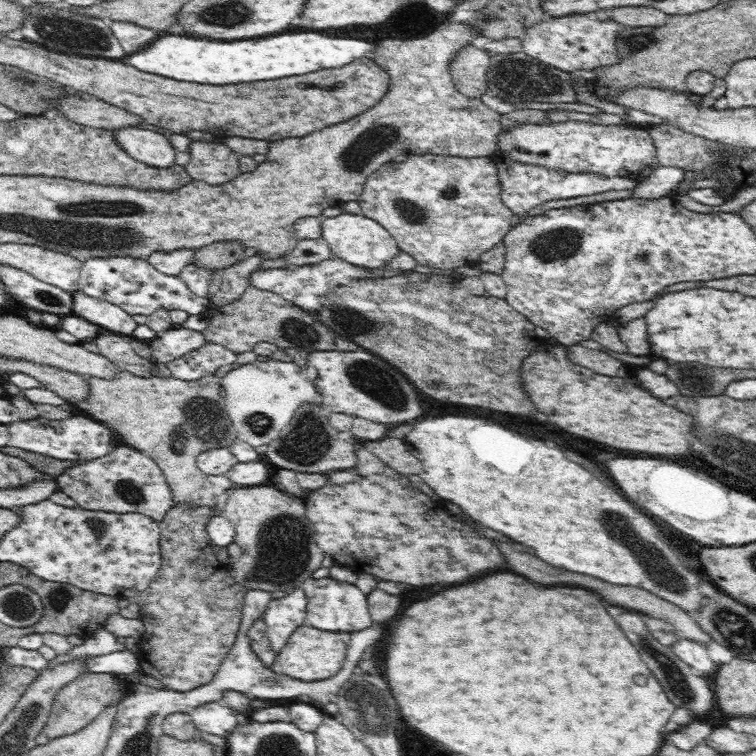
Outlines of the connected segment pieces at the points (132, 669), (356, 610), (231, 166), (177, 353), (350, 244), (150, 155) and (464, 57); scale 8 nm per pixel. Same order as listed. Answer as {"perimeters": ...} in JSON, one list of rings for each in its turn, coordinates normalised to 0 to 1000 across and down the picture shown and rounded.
{"perimeters":[[[[161,860],[161,862],[146,862],[146,865],[119,869],[112,876],[112,885],[119,890],[175,893],[184,889],[185,878],[176,861]]],[[[409,763],[399,770],[397,776],[406,788],[405,817],[401,823],[406,829],[450,837],[479,835],[492,828],[493,817],[488,810],[485,786],[471,774],[447,769],[438,763],[423,765],[423,767]]],[[[292,185],[283,188],[255,187],[249,193],[251,212],[243,222],[253,237],[272,243],[292,245],[317,230],[317,204]]],[[[231,433],[210,442],[205,448],[196,452],[198,468],[204,479],[224,480],[249,466],[271,458],[267,438]]],[[[451,282],[443,287],[426,288],[426,315],[431,317],[433,325],[442,337],[463,349],[472,349],[481,354],[500,354],[513,345],[521,344],[524,335],[530,333],[521,313],[500,294],[476,283]]],[[[165,168],[146,175],[152,190],[184,216],[206,222],[225,222],[231,218],[231,196],[220,179],[179,168]]],[[[622,60],[606,65],[593,81],[597,103],[612,127],[635,131],[646,123],[644,97],[649,77],[640,63]]]]}

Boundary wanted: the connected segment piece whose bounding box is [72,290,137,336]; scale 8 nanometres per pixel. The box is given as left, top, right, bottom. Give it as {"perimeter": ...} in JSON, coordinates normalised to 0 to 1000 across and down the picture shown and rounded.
{"perimeter":[[[106,384],[97,388],[95,413],[101,418],[130,430],[134,435],[138,431],[138,434],[143,434],[140,438],[165,444],[172,444],[181,433],[175,417],[157,405],[131,394],[122,394]]]}

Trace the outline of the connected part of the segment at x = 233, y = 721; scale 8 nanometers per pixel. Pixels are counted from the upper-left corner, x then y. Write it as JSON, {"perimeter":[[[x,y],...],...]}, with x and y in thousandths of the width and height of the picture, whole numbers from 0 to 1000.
{"perimeter":[[[280,927],[249,942],[257,962],[262,966],[299,976],[315,958],[310,938],[294,927]]]}

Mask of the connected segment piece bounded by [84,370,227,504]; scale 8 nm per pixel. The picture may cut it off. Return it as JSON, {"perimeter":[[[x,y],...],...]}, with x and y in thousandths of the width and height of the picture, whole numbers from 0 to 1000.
{"perimeter":[[[155,491],[146,500],[124,500],[111,497],[119,509],[119,521],[112,532],[116,536],[114,542],[118,552],[132,557],[144,567],[151,567],[153,574],[159,574],[159,579],[164,582],[164,587],[179,593],[205,608],[208,615],[217,626],[220,638],[224,640],[229,653],[230,663],[250,663],[250,667],[283,667],[283,648],[280,639],[275,638],[274,627],[270,627],[259,614],[259,603],[265,595],[249,595],[243,593],[238,601],[233,595],[228,595],[222,590],[222,574],[230,574],[230,566],[249,566],[251,558],[299,558],[291,556],[294,548],[299,548],[296,542],[298,525],[291,508],[286,505],[286,497],[267,499],[262,503],[247,504],[230,499],[184,499],[169,491]]]}

